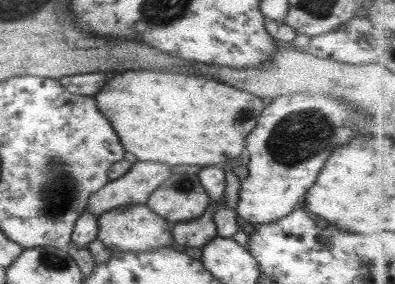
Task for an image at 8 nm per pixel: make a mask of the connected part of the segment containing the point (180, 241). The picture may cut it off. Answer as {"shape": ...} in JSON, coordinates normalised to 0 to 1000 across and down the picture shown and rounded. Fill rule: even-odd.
{"shape":[[[532,711],[509,764],[435,789],[430,806],[435,849],[463,870],[499,877],[534,852],[547,835],[544,789],[534,775],[539,739],[544,739],[544,722]]]}

